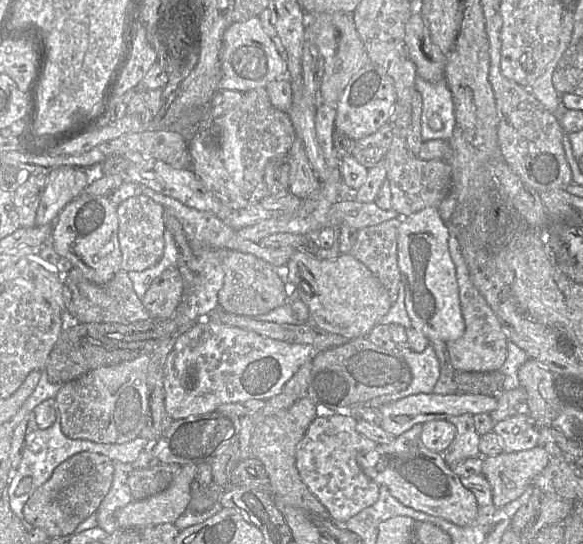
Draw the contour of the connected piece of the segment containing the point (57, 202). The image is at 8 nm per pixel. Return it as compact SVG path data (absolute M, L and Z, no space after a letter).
M61 168L48 174L36 212L36 225L54 224L62 209L88 186L85 169Z

